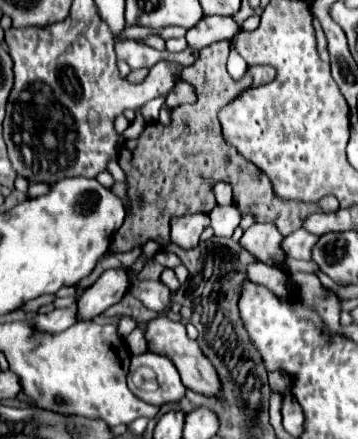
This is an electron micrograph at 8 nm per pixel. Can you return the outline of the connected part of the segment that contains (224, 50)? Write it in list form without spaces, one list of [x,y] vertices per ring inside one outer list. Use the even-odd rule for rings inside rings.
[[[222,40],[202,48],[198,60],[186,68],[190,82],[196,86],[198,102],[192,106],[180,106],[170,110],[172,122],[168,124],[168,128],[172,130],[172,142],[154,142],[156,146],[146,146],[146,140],[142,140],[140,134],[140,138],[126,140],[122,144],[118,164],[126,174],[126,186],[128,186],[126,196],[130,200],[130,212],[120,230],[114,234],[114,240],[110,244],[112,254],[130,252],[138,246],[144,246],[148,240],[166,246],[170,242],[172,218],[198,212],[210,214],[210,210],[214,208],[214,194],[204,184],[204,178],[228,182],[234,190],[234,206],[240,210],[240,216],[252,214],[256,222],[272,222],[284,236],[300,230],[306,216],[312,216],[316,212],[338,210],[336,196],[326,196],[316,204],[280,200],[274,194],[268,176],[262,174],[252,162],[244,160],[230,144],[224,142],[216,118],[220,106],[228,104],[244,88],[268,84],[276,76],[276,70],[272,66],[248,66],[242,80],[234,80],[226,70],[226,58],[228,58],[228,42]],[[138,144],[146,146],[146,152],[142,152],[142,156],[130,156],[130,152],[134,152]],[[152,154],[162,154],[162,156],[152,156]],[[138,194],[144,198],[142,204],[138,202]]]

